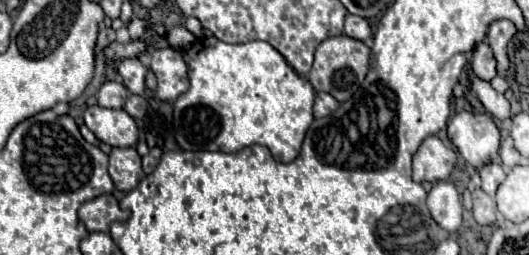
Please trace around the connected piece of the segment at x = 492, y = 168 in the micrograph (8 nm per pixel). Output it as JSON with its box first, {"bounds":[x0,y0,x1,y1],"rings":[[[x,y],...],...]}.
{"bounds":[480,161,506,195],"rings":[[[494,161],[494,163],[488,163],[480,169],[480,177],[482,177],[482,189],[488,195],[494,195],[498,185],[506,179],[506,171],[498,161]]]}

